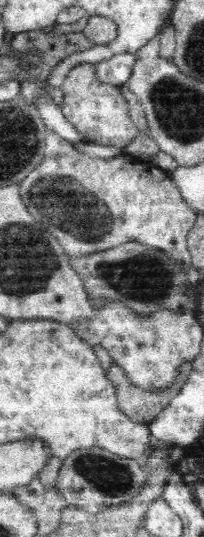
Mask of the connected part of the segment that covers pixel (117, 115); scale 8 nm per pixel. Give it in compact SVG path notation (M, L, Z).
M82 63L74 67L61 86L64 105L61 111L83 137L86 143L99 143L110 147L124 148L138 135L139 129L132 121L130 107L122 96L121 89L110 83L101 83L95 75L95 65Z

